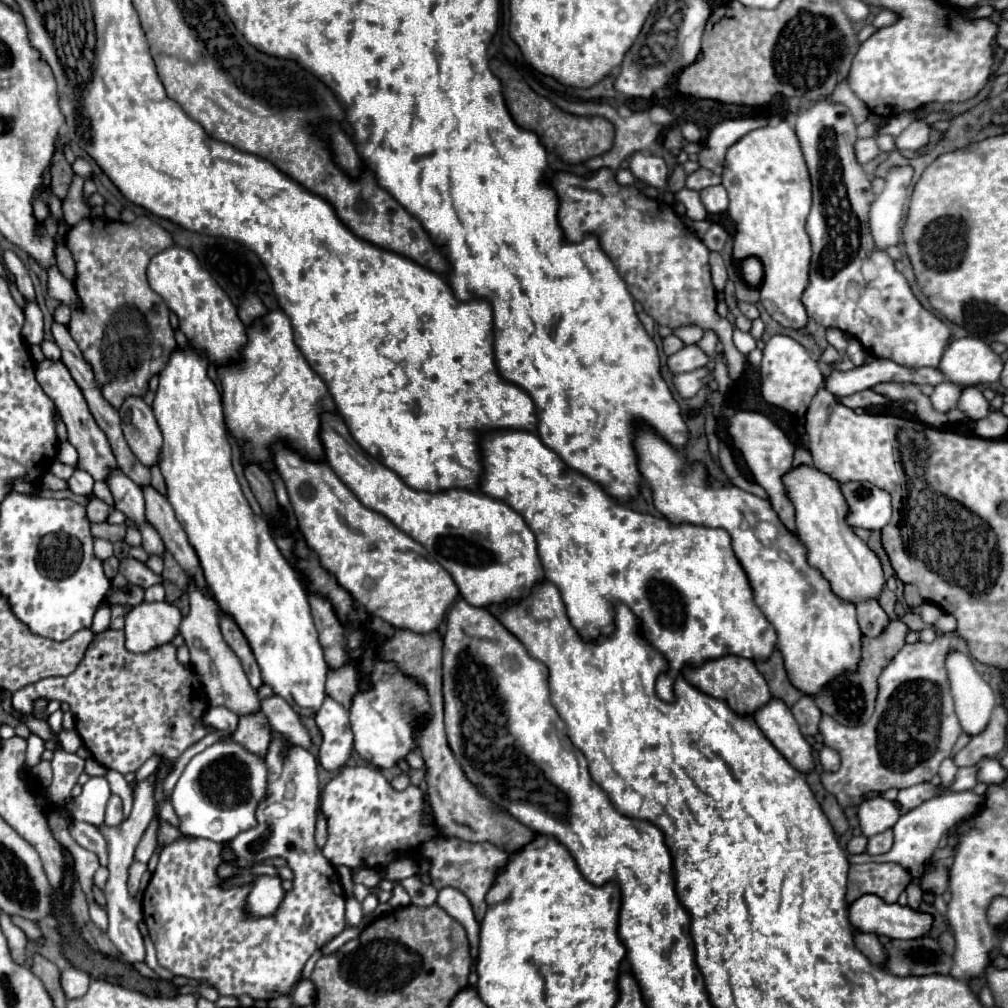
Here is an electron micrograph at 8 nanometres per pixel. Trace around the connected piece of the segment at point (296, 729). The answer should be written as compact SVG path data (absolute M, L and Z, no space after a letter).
M279 696L261 698L261 712L267 716L273 730L283 732L295 744L309 748L309 734L307 734L305 726L301 724L295 710L283 698L279 698Z

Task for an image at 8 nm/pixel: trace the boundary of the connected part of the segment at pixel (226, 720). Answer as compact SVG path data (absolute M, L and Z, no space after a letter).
M209 708L207 710L207 714L205 714L205 718L203 718L203 722L205 724L209 724L209 726L213 726L213 728L217 728L217 730L221 730L221 732L235 732L235 728L237 728L237 724L239 724L239 716L237 714L233 714L231 710L227 710L227 708Z

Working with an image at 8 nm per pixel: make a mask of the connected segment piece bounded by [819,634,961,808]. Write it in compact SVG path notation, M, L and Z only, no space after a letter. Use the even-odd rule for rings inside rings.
M939 634L935 642L925 644L925 642L915 642L915 644L905 644L899 654L887 664L887 668L879 676L879 696L877 696L877 706L871 716L871 720L863 726L847 728L839 722L835 722L831 716L823 716L819 730L823 734L825 746L833 748L841 756L841 768L837 772L823 772L821 774L821 784L827 792L831 792L837 802L847 808L847 806L861 806L867 798L867 792L879 792L885 794L889 788L909 788L921 782L929 782L937 770L939 764L951 756L951 750L961 736L961 726L953 710L953 698L949 692L949 680L945 672L945 654L949 650L949 634ZM913 688L917 688L917 698L913 698Z

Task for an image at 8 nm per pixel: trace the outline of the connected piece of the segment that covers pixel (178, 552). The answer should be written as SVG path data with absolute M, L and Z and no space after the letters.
M147 484L147 488L143 488L143 496L145 496L145 518L159 532L165 548L183 566L185 574L195 578L197 584L203 586L207 594L211 594L209 586L207 586L207 582L203 578L203 570L199 566L199 558L197 558L193 546L187 542L185 530L177 522L175 512L173 512L167 496L161 494L159 490L155 490L151 484Z

